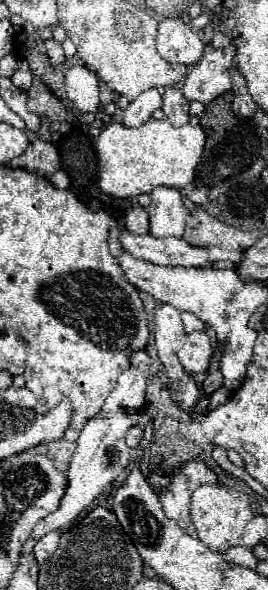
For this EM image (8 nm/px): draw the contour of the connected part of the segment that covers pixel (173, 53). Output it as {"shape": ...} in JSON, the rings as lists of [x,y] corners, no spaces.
{"shape":[[[166,18],[158,24],[156,50],[166,62],[192,66],[200,60],[204,44],[190,24],[180,18]]]}

